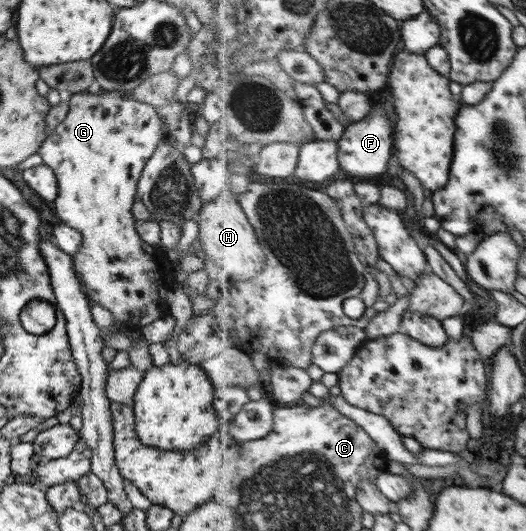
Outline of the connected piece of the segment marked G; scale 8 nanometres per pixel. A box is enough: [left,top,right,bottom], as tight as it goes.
[37,90,175,327]

